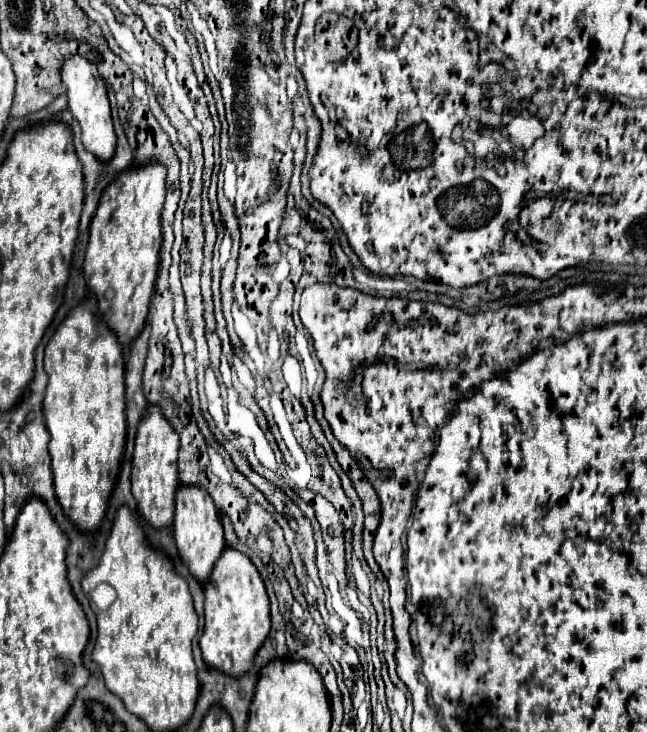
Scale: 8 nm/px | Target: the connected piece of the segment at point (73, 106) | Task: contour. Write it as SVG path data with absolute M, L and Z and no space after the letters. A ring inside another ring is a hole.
M70 56L60 66L60 78L62 78L62 84L66 86L68 110L80 122L84 148L88 152L92 152L100 162L108 162L114 154L114 148L116 148L116 134L114 134L114 128L112 128L106 84L98 74L96 64L92 64L90 60L86 60L82 56Z

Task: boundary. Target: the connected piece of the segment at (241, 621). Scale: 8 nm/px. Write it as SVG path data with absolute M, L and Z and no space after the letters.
M226 548L204 584L204 634L200 650L204 662L228 676L242 676L270 632L270 602L264 582L248 556Z

